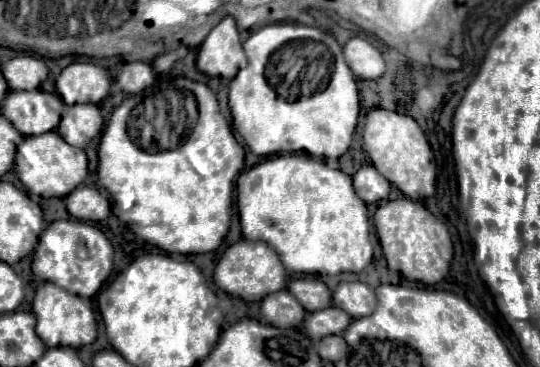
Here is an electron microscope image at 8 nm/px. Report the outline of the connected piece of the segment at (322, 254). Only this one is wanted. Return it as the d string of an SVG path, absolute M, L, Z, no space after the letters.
M305 152L273 155L257 166L245 170L239 180L237 180L237 210L239 210L239 220L241 220L241 232L245 240L263 240L267 244L271 244L271 248L275 248L275 252L279 252L279 258L283 260L283 266L287 268L287 272L295 272L295 274L321 274L321 276L335 276L341 272L355 272L359 274L363 268L367 268L373 260L373 246L369 242L369 220L367 220L367 206L363 204L363 200L359 200L355 188L353 188L353 180L349 174L339 170L339 159L328 160L328 158L314 157Z

